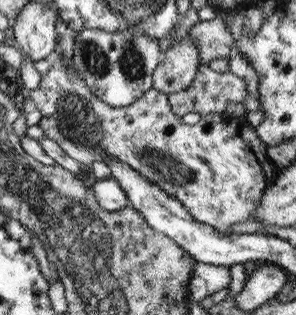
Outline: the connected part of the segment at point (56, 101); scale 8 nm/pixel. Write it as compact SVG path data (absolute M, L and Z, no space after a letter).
M52 56L49 71L41 75L37 89L29 91L29 98L42 113L38 125L69 157L76 159L83 168L90 167L93 161L108 161L108 157L128 163L170 197L179 200L193 219L223 234L230 233L231 225L252 219L266 189L279 175L279 169L267 156L267 145L245 118L210 113L203 115L197 124L185 124L171 111L168 96L153 86L131 105L115 108L93 94L76 70L62 65L56 56Z

